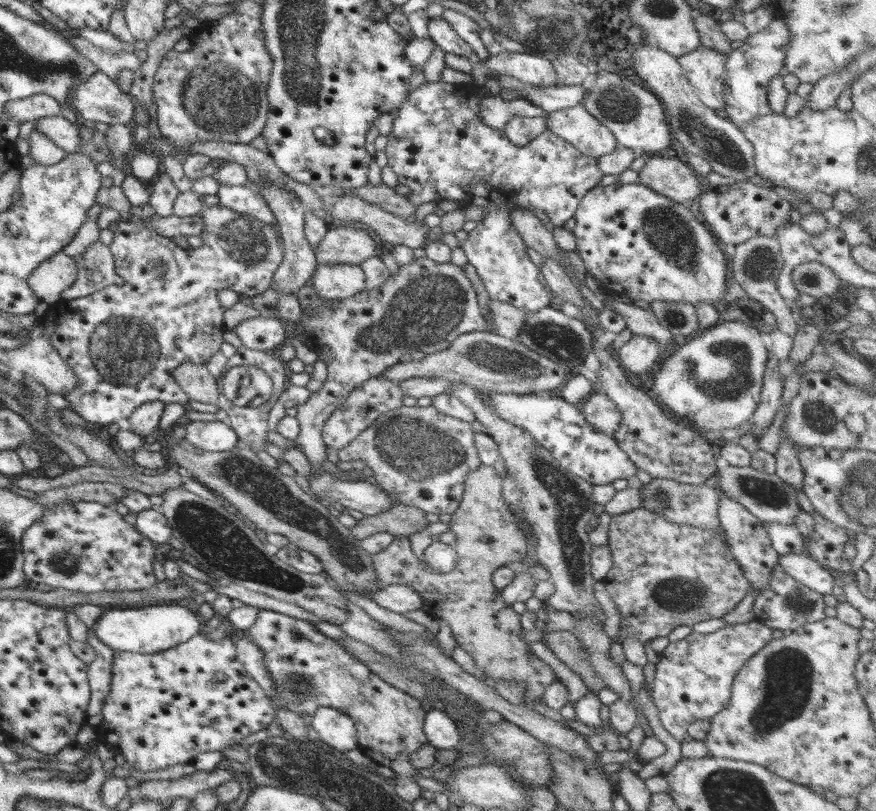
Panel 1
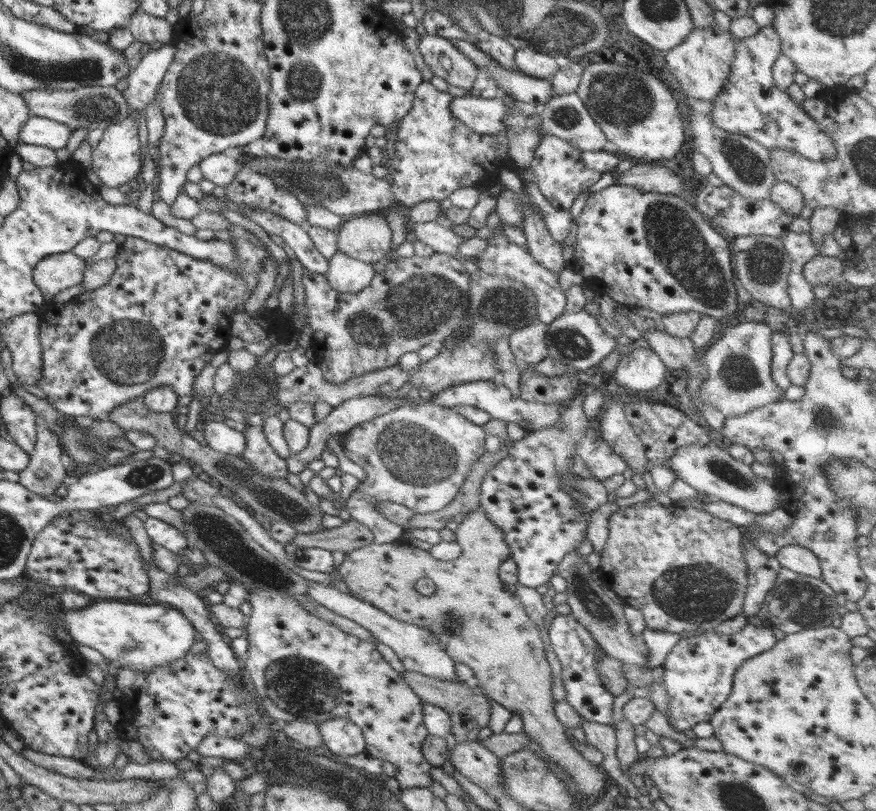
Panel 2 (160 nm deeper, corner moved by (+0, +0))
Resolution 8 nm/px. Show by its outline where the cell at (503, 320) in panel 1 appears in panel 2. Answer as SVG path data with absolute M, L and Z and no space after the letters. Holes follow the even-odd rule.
M534 319L528 326L515 330L509 336L509 345L517 362L538 364L549 356L546 344L548 325Z

